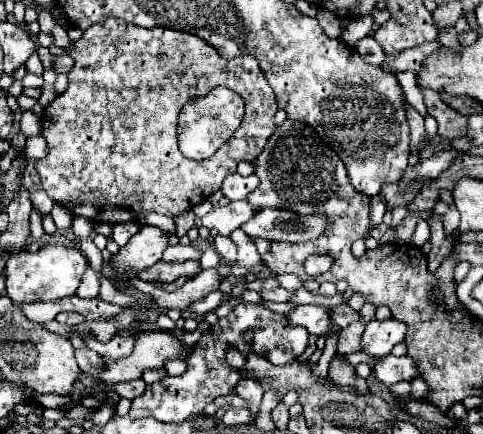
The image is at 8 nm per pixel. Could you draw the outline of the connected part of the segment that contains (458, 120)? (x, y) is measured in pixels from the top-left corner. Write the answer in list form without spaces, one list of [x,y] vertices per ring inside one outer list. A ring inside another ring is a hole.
[[[422,90],[424,92],[424,102],[428,108],[428,114],[432,118],[436,118],[438,122],[438,134],[442,138],[454,140],[466,134],[466,116],[462,116],[460,112],[452,110],[448,104],[444,104],[440,100],[440,94],[436,94],[434,90]]]

